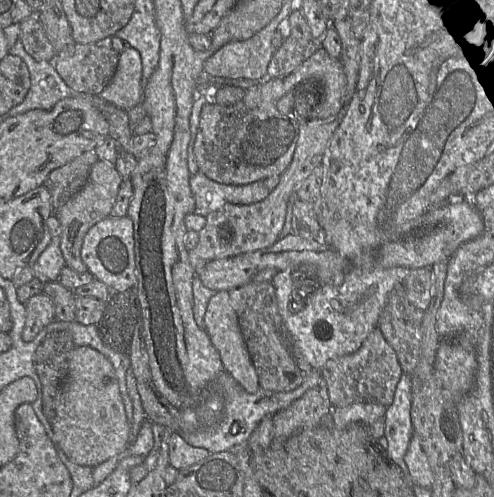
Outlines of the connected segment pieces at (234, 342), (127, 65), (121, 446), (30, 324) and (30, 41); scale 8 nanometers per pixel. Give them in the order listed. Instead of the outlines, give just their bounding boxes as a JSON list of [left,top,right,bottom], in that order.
[[204,291,260,393],[100,47,143,111],[50,346,131,467],[22,292,55,342],[20,15,57,61]]

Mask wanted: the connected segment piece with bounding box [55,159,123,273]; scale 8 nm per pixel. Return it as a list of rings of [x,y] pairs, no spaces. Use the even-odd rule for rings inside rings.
[[[99,159],[92,166],[85,186],[55,213],[61,225],[60,249],[66,266],[72,270],[79,273],[88,272],[81,258],[84,236],[92,226],[110,216],[122,180],[114,164]]]

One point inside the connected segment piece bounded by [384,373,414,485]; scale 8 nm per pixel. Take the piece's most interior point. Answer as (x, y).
(398, 424)

